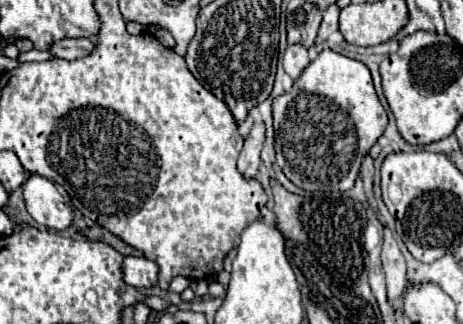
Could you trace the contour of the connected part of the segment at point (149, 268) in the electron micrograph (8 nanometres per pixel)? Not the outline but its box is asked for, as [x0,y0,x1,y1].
[123,257,157,289]

